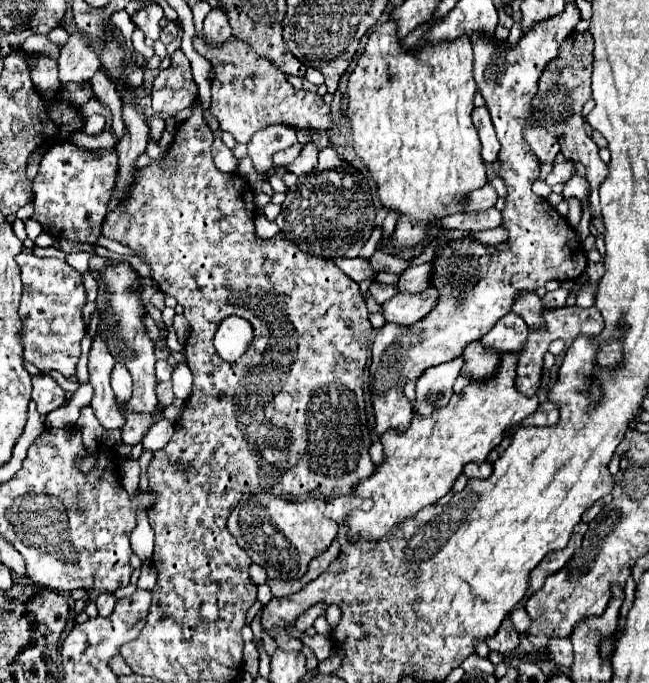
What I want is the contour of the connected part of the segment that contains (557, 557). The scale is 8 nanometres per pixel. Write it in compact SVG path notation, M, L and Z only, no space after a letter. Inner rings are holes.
M574 533L574 535L570 537L570 543L568 543L562 551L554 551L552 555L548 555L548 557L532 571L530 591L538 591L548 575L560 571L560 569L564 567L564 563L572 557L572 553L576 551L576 547L580 547L580 543L582 543L582 535L580 535L580 533Z

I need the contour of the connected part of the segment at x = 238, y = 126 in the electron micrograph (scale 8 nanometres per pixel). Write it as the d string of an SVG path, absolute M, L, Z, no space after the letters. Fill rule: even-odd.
M196 37L194 39L194 49L204 59L210 59L210 63L216 69L216 79L212 81L212 107L210 107L210 113L220 123L220 129L230 131L238 143L248 143L250 137L256 131L266 129L268 125L290 125L290 127L296 127L296 129L302 129L302 127L328 129L330 127L330 111L320 101L318 93L304 91L304 89L294 89L286 81L284 73L280 73L274 65L268 65L268 61L260 61L260 57L256 57L256 53L252 53L252 49L248 49L242 41L232 41L230 39L228 45L224 45L224 49L208 49L208 47L204 47L204 41L200 37Z

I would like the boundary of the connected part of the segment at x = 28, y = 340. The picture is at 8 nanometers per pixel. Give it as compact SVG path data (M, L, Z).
M20 253L16 263L22 271L22 299L18 315L22 319L20 341L24 345L24 359L42 373L60 371L64 377L76 373L80 359L80 341L84 337L82 305L88 301L80 281L80 273L60 259L40 259L32 253Z

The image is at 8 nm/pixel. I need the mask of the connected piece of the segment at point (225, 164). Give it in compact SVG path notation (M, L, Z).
M214 135L214 145L212 145L212 157L214 157L214 165L224 171L224 173L234 173L238 167L236 157L232 155L232 151L222 143L222 139L218 135Z

